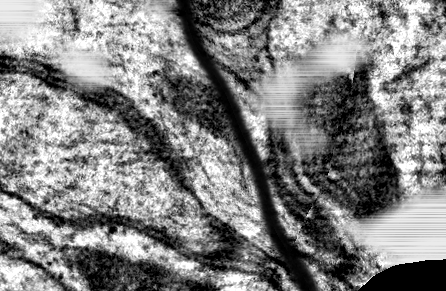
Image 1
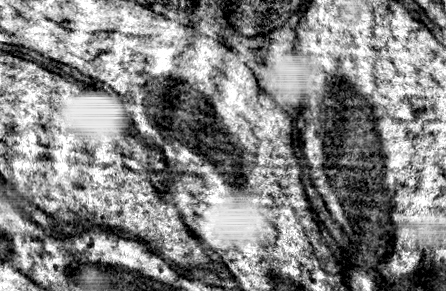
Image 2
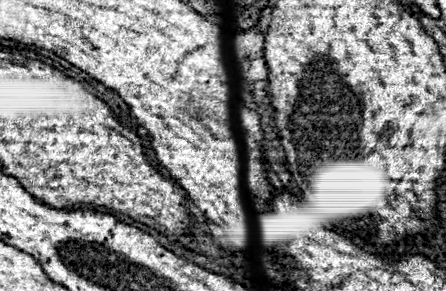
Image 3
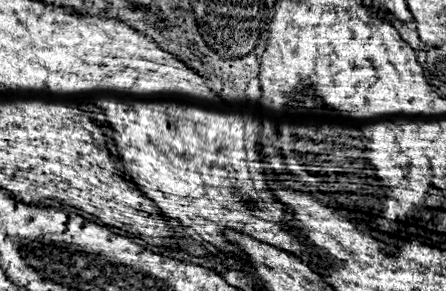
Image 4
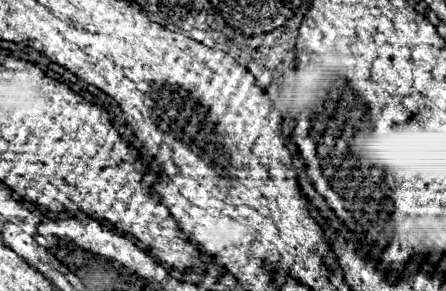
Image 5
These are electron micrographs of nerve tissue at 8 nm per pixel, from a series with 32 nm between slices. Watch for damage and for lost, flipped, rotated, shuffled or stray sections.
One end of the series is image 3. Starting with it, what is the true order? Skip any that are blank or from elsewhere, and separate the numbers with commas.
3, 4, 1, 5, 2

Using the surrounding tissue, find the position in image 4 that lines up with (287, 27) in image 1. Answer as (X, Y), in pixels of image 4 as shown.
(280, 61)

